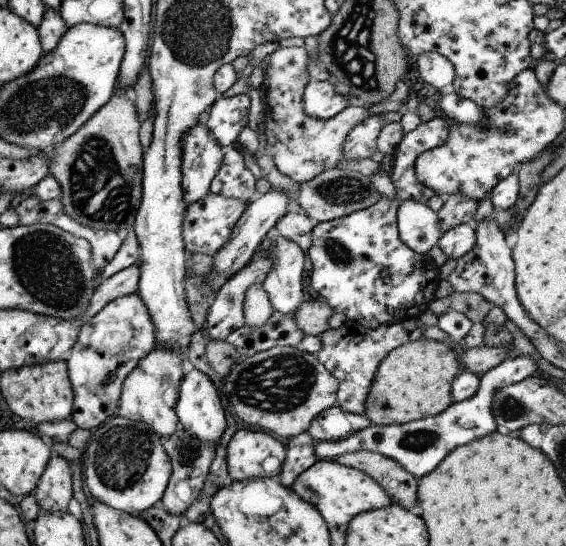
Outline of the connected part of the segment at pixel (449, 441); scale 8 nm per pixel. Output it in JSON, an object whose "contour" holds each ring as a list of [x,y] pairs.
{"contour":[[[522,355],[504,360],[480,377],[478,391],[468,399],[451,403],[449,408],[435,416],[428,416],[403,424],[369,425],[343,440],[316,441],[314,451],[318,460],[335,460],[338,456],[355,451],[373,451],[396,460],[415,478],[429,474],[454,448],[473,442],[482,436],[497,431],[492,411],[492,400],[499,389],[518,383],[524,378],[539,373],[539,369],[530,356]]]}

